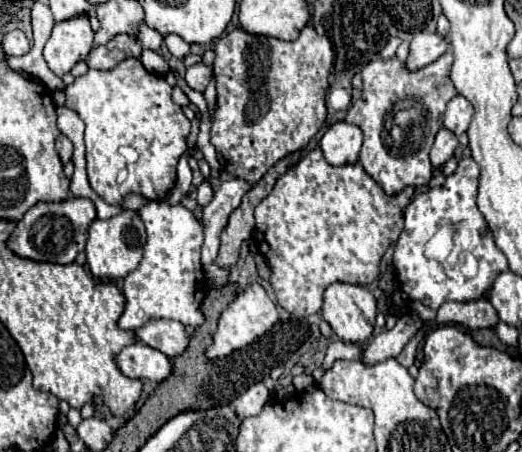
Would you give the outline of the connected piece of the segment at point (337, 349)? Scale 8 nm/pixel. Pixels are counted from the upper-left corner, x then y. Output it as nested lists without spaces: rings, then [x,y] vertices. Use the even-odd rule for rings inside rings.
[[[333,342],[329,344],[329,350],[327,350],[327,356],[323,360],[323,368],[329,368],[337,358],[343,358],[343,356],[355,356],[355,354],[361,354],[367,350],[367,344],[353,344],[353,342]]]

